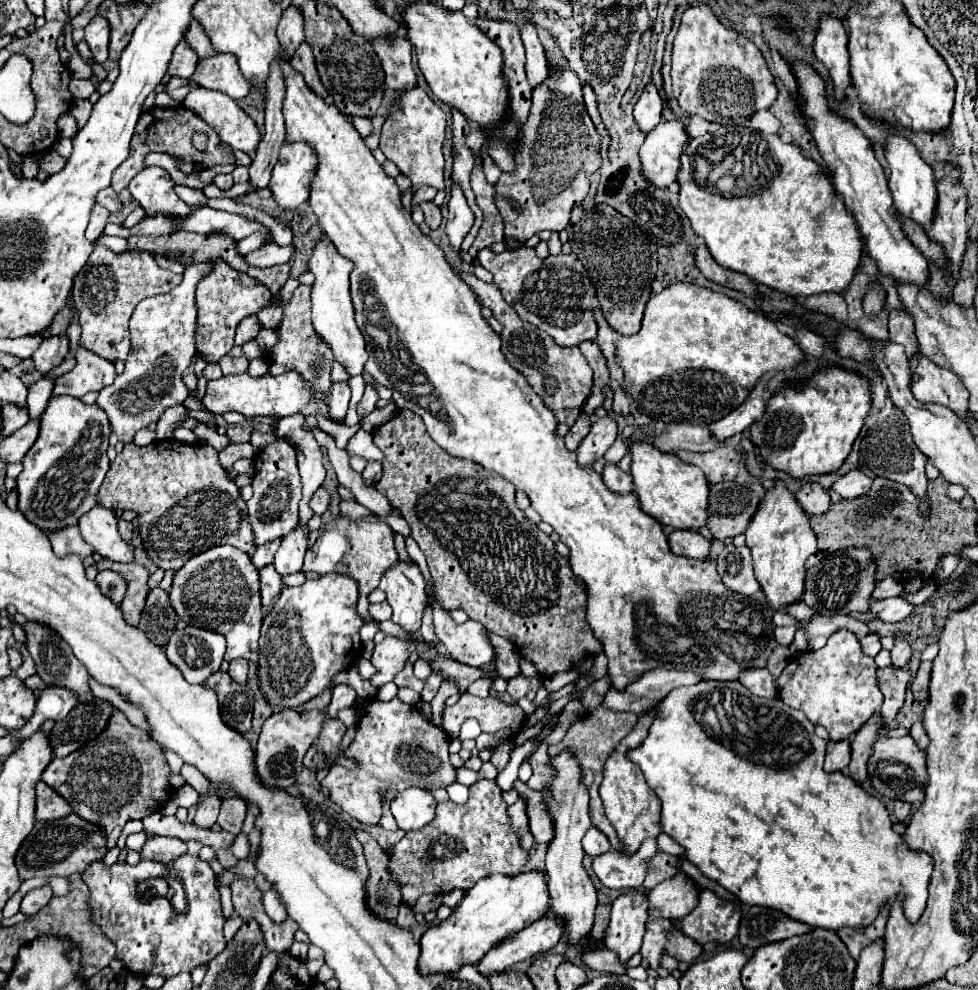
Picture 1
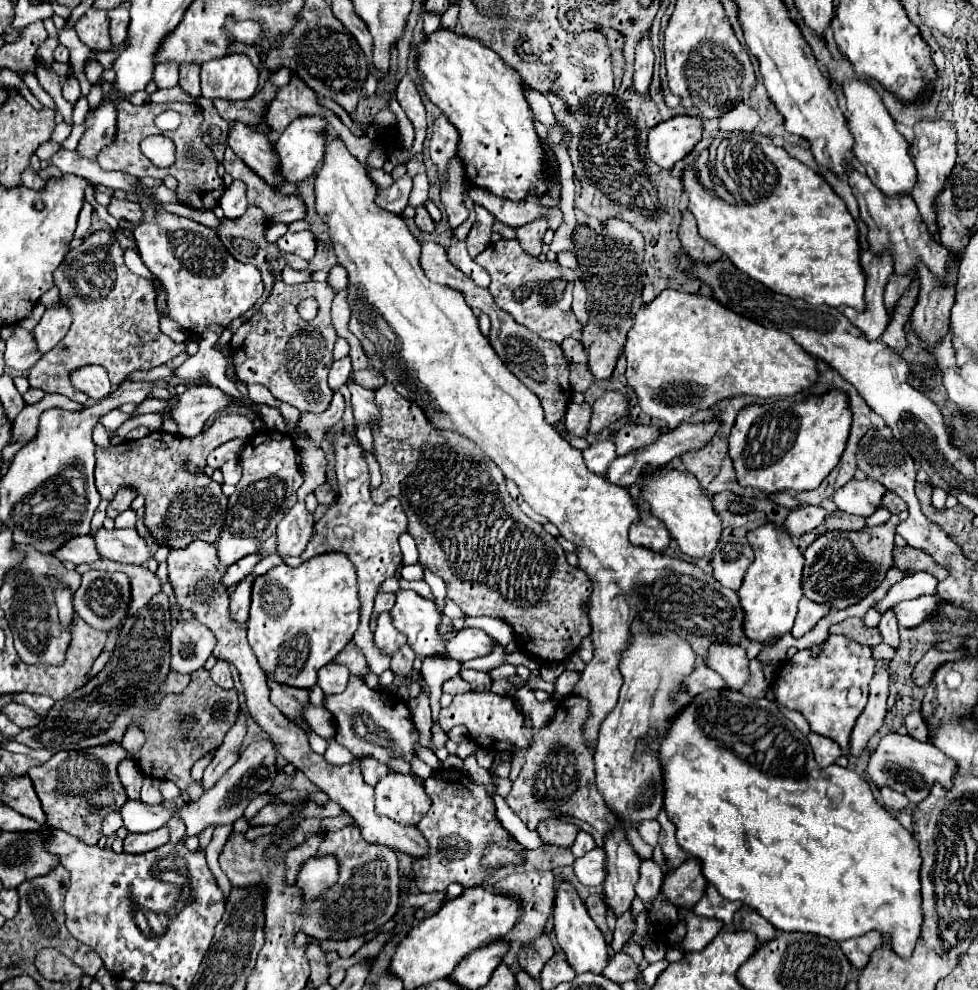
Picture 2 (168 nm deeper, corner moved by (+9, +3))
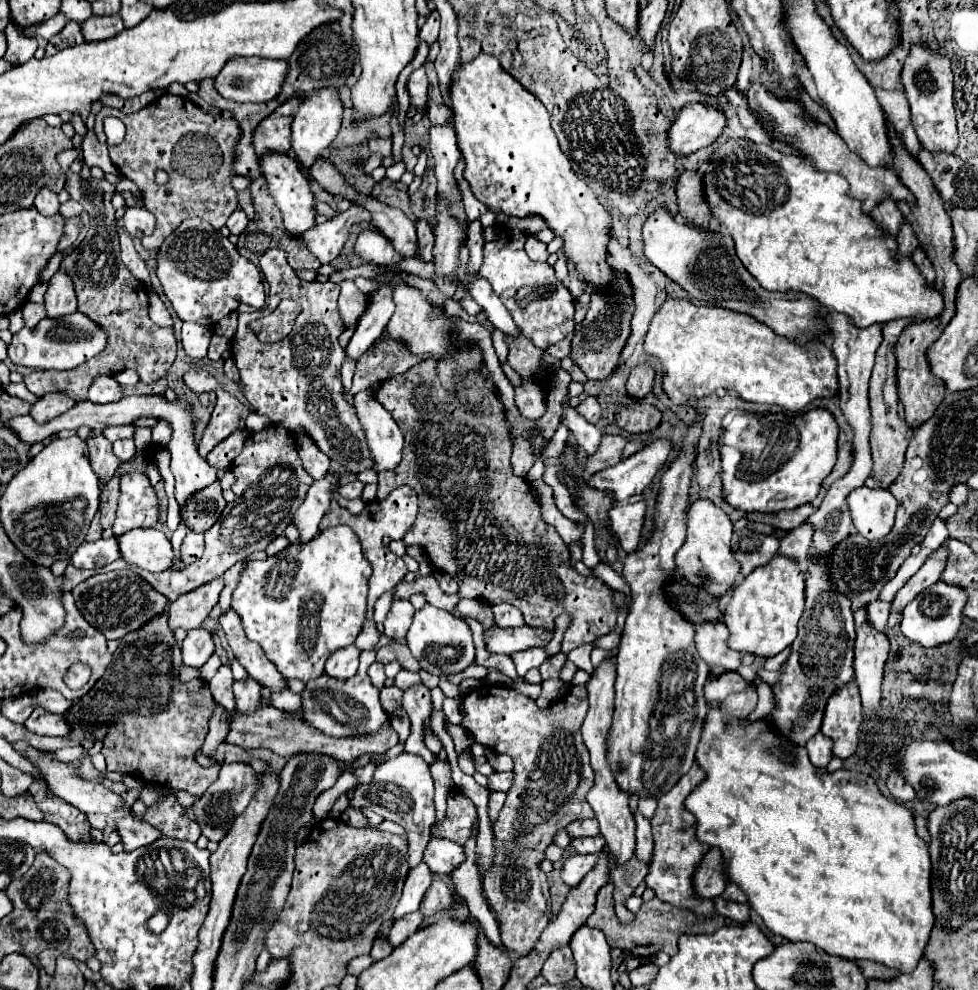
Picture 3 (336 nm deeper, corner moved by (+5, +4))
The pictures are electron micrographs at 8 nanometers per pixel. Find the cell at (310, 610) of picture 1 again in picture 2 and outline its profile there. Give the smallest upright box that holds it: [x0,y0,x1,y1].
[248,552,360,688]

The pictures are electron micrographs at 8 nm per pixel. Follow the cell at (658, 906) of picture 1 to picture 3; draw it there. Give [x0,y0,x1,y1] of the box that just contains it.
[692,847,728,899]

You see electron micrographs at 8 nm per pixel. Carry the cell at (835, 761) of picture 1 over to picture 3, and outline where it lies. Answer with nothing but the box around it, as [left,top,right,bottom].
[806,733,834,767]

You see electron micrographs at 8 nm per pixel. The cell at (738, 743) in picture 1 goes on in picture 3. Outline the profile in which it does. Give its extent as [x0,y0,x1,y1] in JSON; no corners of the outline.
[686,705,934,973]

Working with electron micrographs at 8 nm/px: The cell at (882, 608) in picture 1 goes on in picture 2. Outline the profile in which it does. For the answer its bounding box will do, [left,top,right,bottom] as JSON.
[894,596,940,628]

